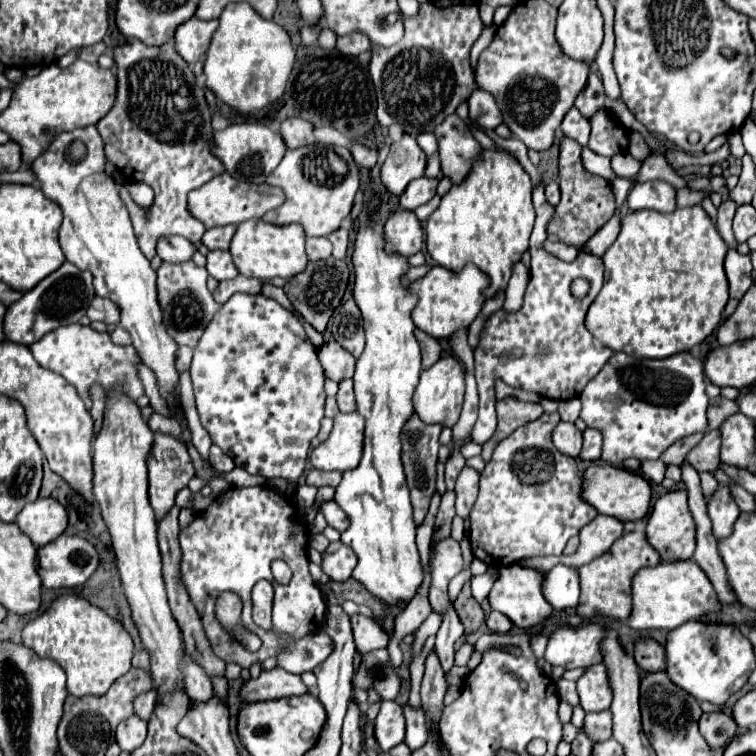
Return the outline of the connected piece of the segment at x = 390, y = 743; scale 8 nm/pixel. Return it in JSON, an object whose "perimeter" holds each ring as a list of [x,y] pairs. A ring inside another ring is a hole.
{"perimeter":[[[381,702],[381,710],[375,718],[375,738],[383,752],[400,744],[405,738],[405,714],[397,702]]]}

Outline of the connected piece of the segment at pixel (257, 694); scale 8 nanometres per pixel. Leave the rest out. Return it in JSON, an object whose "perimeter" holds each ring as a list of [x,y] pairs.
{"perimeter":[[[273,668],[267,672],[261,672],[259,678],[251,678],[241,688],[241,698],[247,702],[263,702],[273,698],[287,698],[287,696],[301,696],[307,694],[309,688],[301,680],[301,676],[295,676],[283,668]]]}

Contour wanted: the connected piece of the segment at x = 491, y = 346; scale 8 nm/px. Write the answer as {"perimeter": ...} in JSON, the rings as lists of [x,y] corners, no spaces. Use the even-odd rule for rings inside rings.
{"perimeter":[[[541,180],[533,188],[533,206],[537,212],[535,228],[531,234],[531,278],[525,292],[525,302],[519,312],[505,314],[495,312],[481,332],[479,346],[475,350],[475,376],[479,386],[479,415],[471,430],[471,442],[483,444],[493,436],[497,427],[495,378],[501,378],[509,386],[535,392],[551,400],[571,400],[581,394],[585,384],[605,366],[613,356],[613,350],[599,346],[585,328],[583,320],[587,308],[603,286],[603,262],[591,254],[579,252],[579,256],[567,264],[547,254],[541,244],[547,238],[547,224],[553,216],[553,206],[545,200],[545,182]],[[577,278],[589,282],[585,298],[577,298],[571,292],[571,284]]]}

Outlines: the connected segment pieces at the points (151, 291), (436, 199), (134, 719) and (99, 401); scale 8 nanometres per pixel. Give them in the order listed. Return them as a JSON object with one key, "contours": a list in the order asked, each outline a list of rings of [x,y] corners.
{"contours":[[[[85,126],[71,132],[61,132],[49,150],[33,162],[31,170],[37,174],[37,182],[43,194],[57,202],[63,210],[59,240],[65,258],[79,270],[89,270],[93,274],[97,296],[109,298],[119,306],[119,326],[131,336],[131,346],[135,352],[139,352],[141,362],[153,370],[159,384],[159,394],[169,408],[167,418],[175,420],[181,426],[179,440],[189,444],[191,430],[183,412],[179,372],[175,368],[179,346],[175,346],[175,340],[171,340],[163,328],[163,312],[159,310],[155,282],[157,274],[137,246],[127,206],[119,198],[119,186],[105,174],[103,140],[97,128]]],[[[435,195],[427,204],[420,206],[415,210],[415,214],[418,219],[422,222],[428,220],[430,215],[437,209],[441,198],[438,195]]],[[[131,716],[117,726],[115,740],[123,752],[133,752],[135,748],[139,748],[139,744],[143,744],[145,736],[147,736],[147,722],[143,722],[139,716]]],[[[95,386],[91,390],[93,394],[93,408],[91,408],[91,416],[93,416],[93,422],[95,422],[95,436],[99,434],[101,426],[103,426],[103,410],[105,410],[105,400],[103,400],[103,390],[99,386]]]]}

